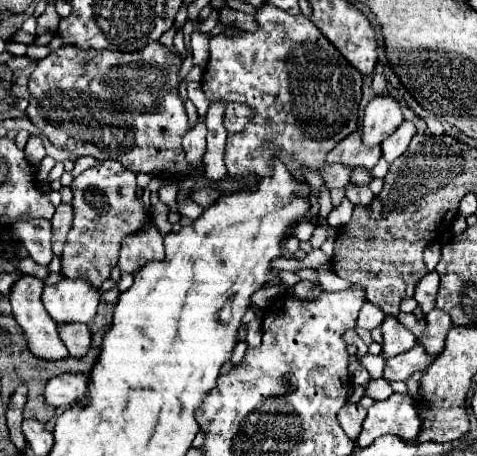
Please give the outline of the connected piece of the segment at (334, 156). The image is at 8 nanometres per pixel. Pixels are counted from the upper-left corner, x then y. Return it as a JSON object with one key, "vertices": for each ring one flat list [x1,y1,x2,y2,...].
{"vertices":[[357,129,355,133,339,141,339,145,329,153,327,163,343,163,349,167,373,169,379,159,381,159,381,147,375,145,375,149,369,149,361,141,361,129]]}

